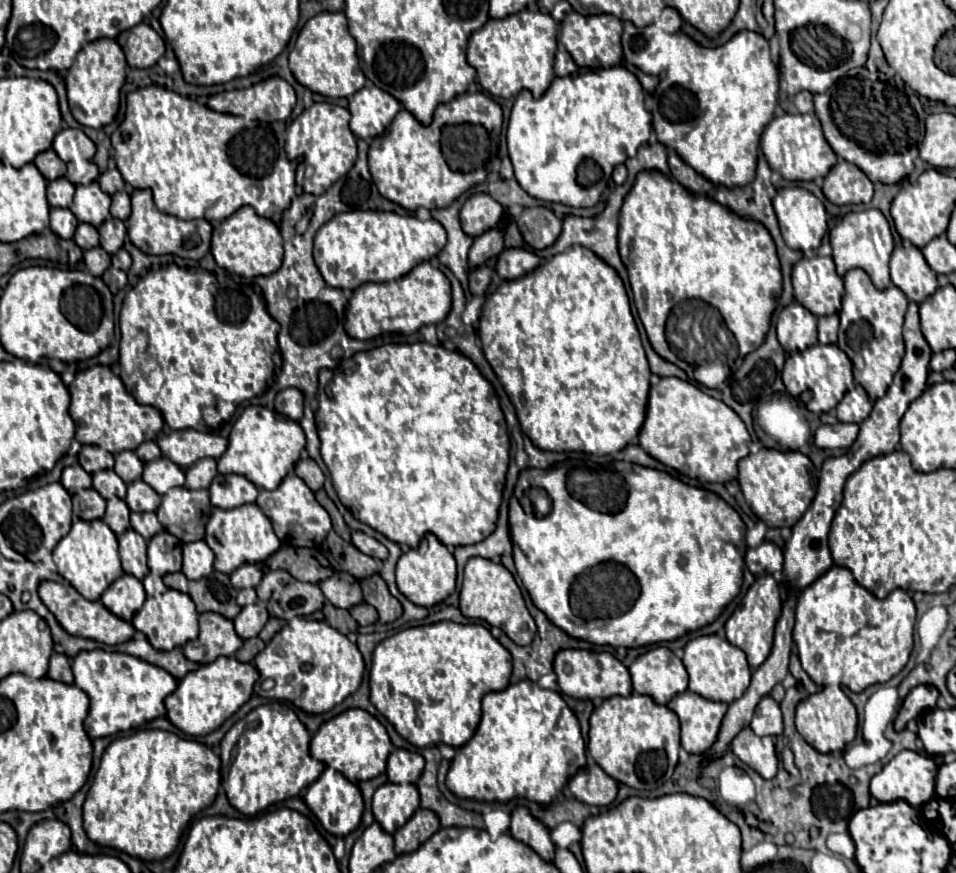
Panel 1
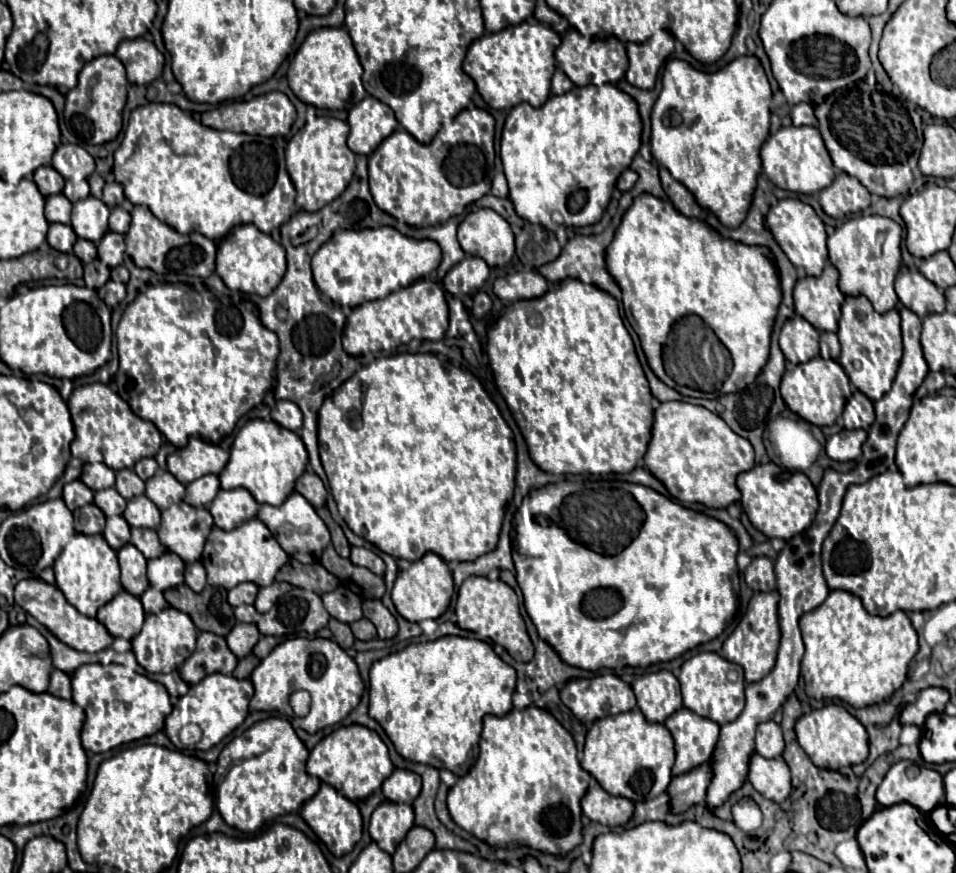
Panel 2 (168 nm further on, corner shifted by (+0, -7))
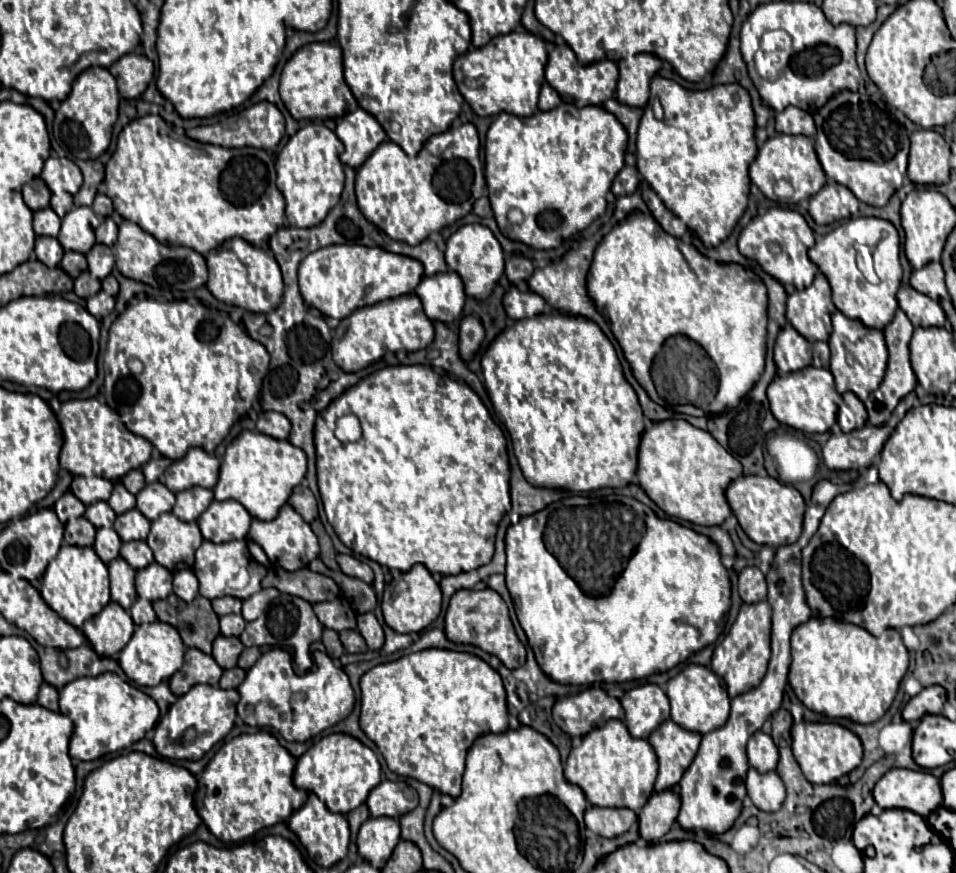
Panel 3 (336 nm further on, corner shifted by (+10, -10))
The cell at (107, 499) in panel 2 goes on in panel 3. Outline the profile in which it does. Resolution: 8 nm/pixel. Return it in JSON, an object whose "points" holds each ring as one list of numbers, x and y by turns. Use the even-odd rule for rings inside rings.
{"points":[[98,501,86,507,86,519,90,519,94,527,112,527,116,513,112,511,112,507,106,501]]}

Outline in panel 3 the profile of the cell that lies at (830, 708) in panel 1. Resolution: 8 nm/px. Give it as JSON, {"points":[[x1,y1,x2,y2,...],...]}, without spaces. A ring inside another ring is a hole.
{"points":[[796,723,790,729,792,751,810,783,832,783,856,769,862,761,862,743,856,733,838,723]]}

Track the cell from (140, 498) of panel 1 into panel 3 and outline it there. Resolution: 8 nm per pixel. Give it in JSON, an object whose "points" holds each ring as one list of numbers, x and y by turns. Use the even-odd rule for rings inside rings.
{"points":[[130,509,126,513,120,513,116,517,114,529,118,531,122,541,134,541,134,539,146,539,150,531,150,521,138,511]]}

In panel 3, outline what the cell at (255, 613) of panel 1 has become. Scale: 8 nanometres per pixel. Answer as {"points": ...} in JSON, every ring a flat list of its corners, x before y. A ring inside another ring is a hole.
{"points":[[220,635,214,641,212,657,216,659,216,663,222,669,232,669,238,663,238,657,240,657,242,649,244,649,244,645,242,645,242,641,238,637,224,637,224,635]]}

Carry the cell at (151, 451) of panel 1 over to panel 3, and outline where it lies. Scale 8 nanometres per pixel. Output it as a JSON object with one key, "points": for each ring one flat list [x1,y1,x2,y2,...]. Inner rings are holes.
{"points":[[132,469,122,477,122,483,130,493,136,495,146,485,146,479,144,479,144,473,140,469]]}

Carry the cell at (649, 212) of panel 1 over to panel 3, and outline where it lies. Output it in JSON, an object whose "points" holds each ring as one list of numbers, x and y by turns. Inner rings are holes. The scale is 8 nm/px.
{"points":[[630,213,602,239,594,251,590,295,604,307,610,329,616,335,638,383,652,401,670,409,670,403,654,393,650,365,670,335,690,335,702,343,714,359,720,387,706,407,682,407,686,415,716,415,736,407,764,371,766,357,766,309,768,293,760,277,740,263,720,263,698,253,692,243,666,233,652,215]]}

